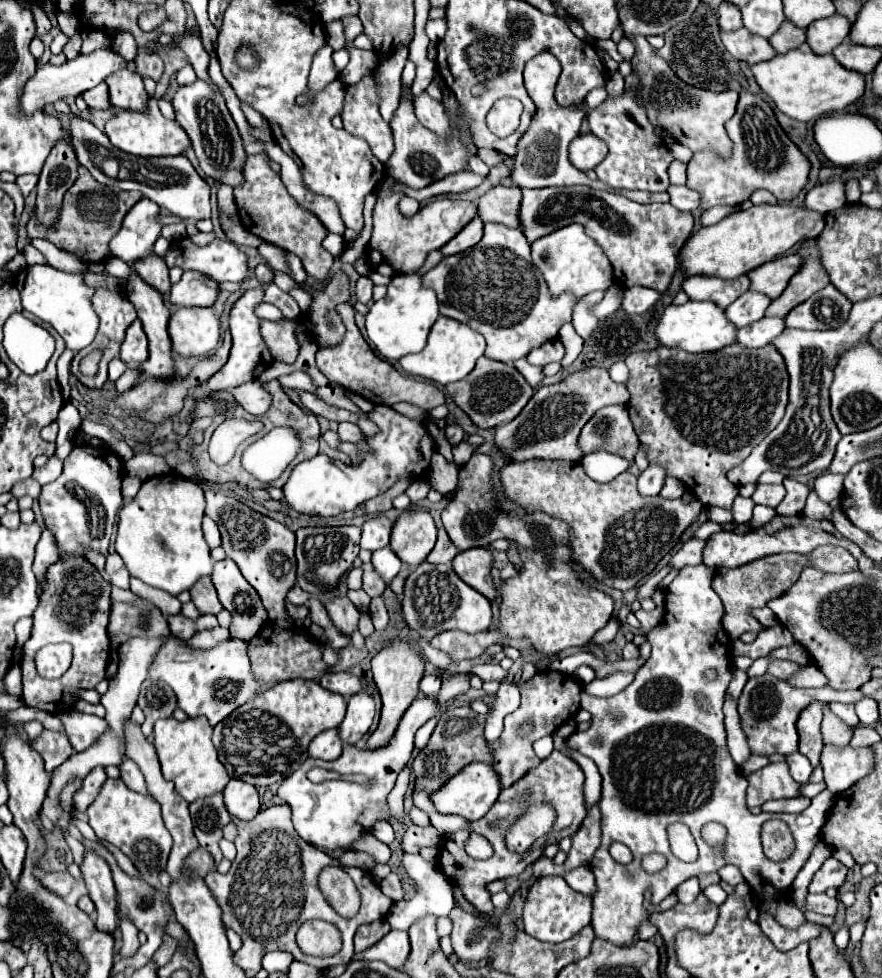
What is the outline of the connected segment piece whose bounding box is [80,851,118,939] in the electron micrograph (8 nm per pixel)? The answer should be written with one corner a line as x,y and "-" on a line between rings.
86,851
84,865
80,867
84,873
84,881
90,893
90,899
96,905
98,917
96,917
96,927
104,933
114,935
116,939
116,929
118,929
118,899
116,899
116,885
112,881
110,867
104,859
94,855
92,851

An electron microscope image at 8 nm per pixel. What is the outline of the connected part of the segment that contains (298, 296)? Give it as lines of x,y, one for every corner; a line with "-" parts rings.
298,288
290,292
290,295
298,303
302,313
306,312
309,309
311,303
311,297
307,292

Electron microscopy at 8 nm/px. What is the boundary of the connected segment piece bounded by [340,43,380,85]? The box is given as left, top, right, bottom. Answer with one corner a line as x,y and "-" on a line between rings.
346,43
348,51
350,51
350,63
346,65
346,69
342,71
340,79
348,85
352,83
358,83
364,75
368,75
370,71
376,69
376,65
380,63
378,55
374,51
362,51
362,49
356,49
354,43

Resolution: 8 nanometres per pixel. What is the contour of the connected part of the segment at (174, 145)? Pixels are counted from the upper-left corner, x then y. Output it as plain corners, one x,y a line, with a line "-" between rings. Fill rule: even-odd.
150,99
148,109
142,113
122,111
114,119
110,119
106,123
106,135
114,147
138,157
174,157
186,153
186,149
192,145
188,133
184,133
184,129
176,121
162,117
160,109
156,107
156,99

